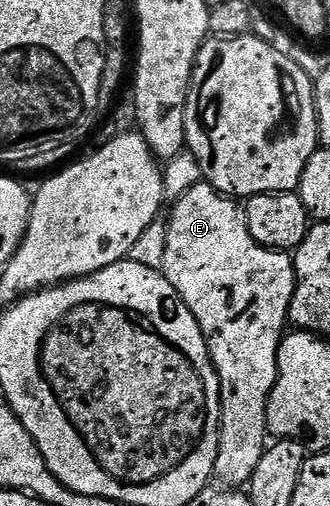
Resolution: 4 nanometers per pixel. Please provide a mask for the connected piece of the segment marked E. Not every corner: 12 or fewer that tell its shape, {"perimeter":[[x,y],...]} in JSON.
{"perimeter":[[210,184],[171,208],[162,272],[220,384],[214,477],[251,482],[296,290]]}

